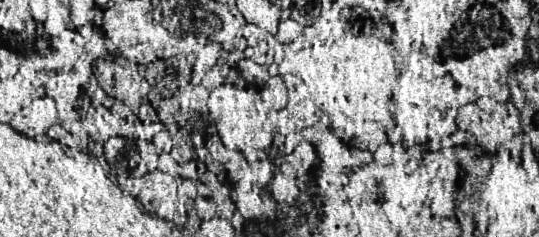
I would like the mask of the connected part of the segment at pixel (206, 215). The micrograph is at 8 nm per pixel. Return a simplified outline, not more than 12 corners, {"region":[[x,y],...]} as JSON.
{"region":[[194,198],[196,214],[202,220],[216,216],[216,204],[212,198]]}

